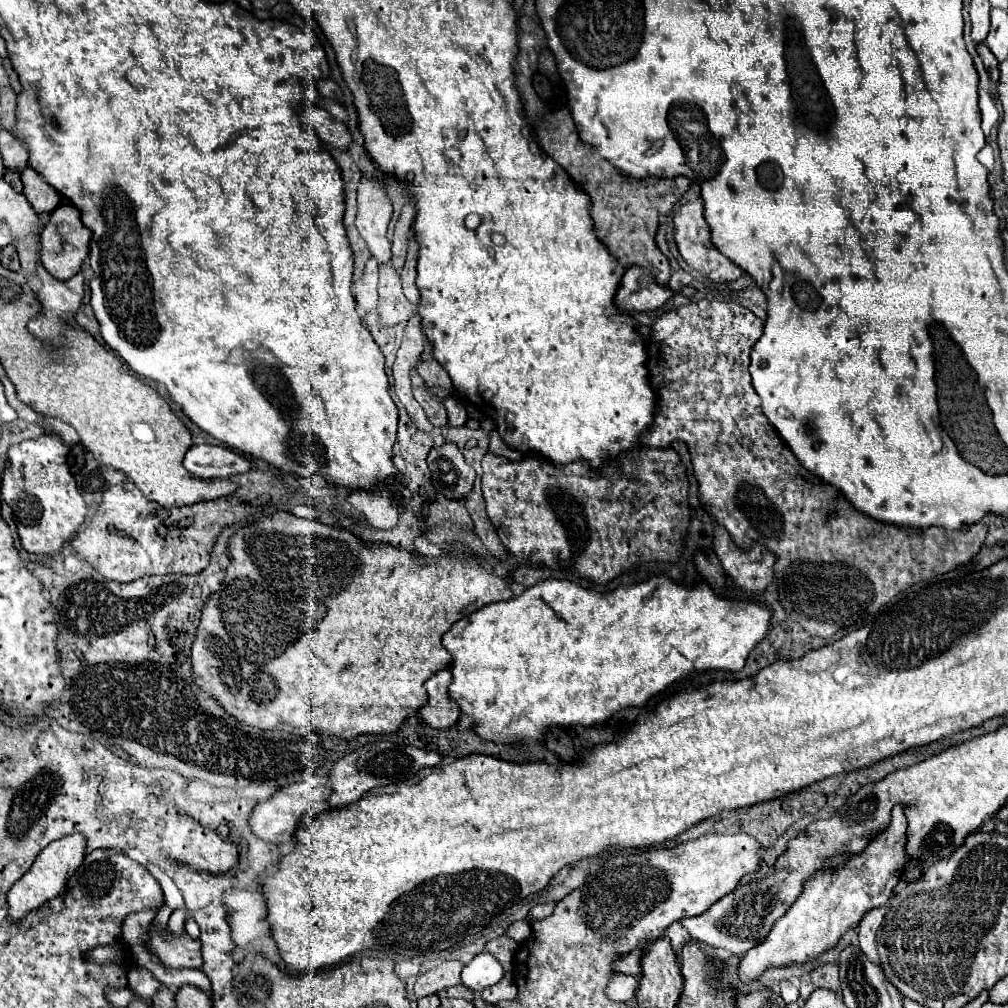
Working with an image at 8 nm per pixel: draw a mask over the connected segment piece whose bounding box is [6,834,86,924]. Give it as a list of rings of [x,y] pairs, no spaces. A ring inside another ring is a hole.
[[[72,834],[72,836],[64,836],[52,844],[48,844],[34,860],[34,864],[30,866],[28,874],[24,874],[24,878],[16,880],[12,884],[12,888],[8,890],[6,902],[8,902],[8,920],[18,924],[20,920],[24,920],[26,914],[38,910],[44,902],[60,896],[66,890],[66,882],[68,878],[76,872],[76,868],[82,864],[84,860],[84,840],[80,838],[80,834]]]

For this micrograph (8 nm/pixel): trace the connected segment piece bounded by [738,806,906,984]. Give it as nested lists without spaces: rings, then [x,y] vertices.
[[[894,806],[890,826],[882,834],[878,834],[860,856],[850,858],[850,862],[842,870],[838,870],[834,876],[830,876],[830,874],[816,874],[816,878],[810,878],[804,884],[804,890],[802,890],[800,898],[776,922],[776,926],[770,930],[768,938],[760,946],[748,950],[748,954],[742,956],[742,960],[738,964],[738,978],[740,978],[740,982],[742,984],[752,984],[754,980],[758,980],[770,968],[788,968],[792,964],[812,962],[820,954],[836,948],[840,938],[842,938],[842,934],[846,934],[850,928],[858,926],[860,920],[866,916],[866,912],[870,912],[876,906],[886,904],[888,898],[892,896],[892,888],[898,884],[900,872],[902,872],[904,864],[906,864],[904,842],[906,842],[906,818],[904,818],[904,812],[902,812],[902,806]]]

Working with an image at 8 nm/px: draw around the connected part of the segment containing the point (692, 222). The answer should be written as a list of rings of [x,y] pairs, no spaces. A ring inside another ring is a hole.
[[[692,200],[688,204],[682,204],[678,208],[678,212],[674,214],[674,242],[678,246],[678,252],[684,258],[684,262],[692,270],[700,272],[704,278],[708,278],[712,282],[722,282],[722,284],[734,282],[734,280],[738,280],[742,276],[742,270],[736,264],[732,264],[728,258],[724,258],[714,248],[714,244],[710,242],[710,226],[706,224],[702,210],[704,210],[702,200]]]

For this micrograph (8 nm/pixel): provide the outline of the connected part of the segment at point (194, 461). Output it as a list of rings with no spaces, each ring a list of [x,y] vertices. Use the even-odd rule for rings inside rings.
[[[198,444],[198,446],[192,446],[184,460],[182,460],[182,466],[198,476],[198,478],[206,478],[206,480],[212,480],[212,478],[230,478],[234,474],[242,474],[242,472],[248,472],[252,468],[252,464],[224,448],[224,446],[210,446],[210,444]]]

